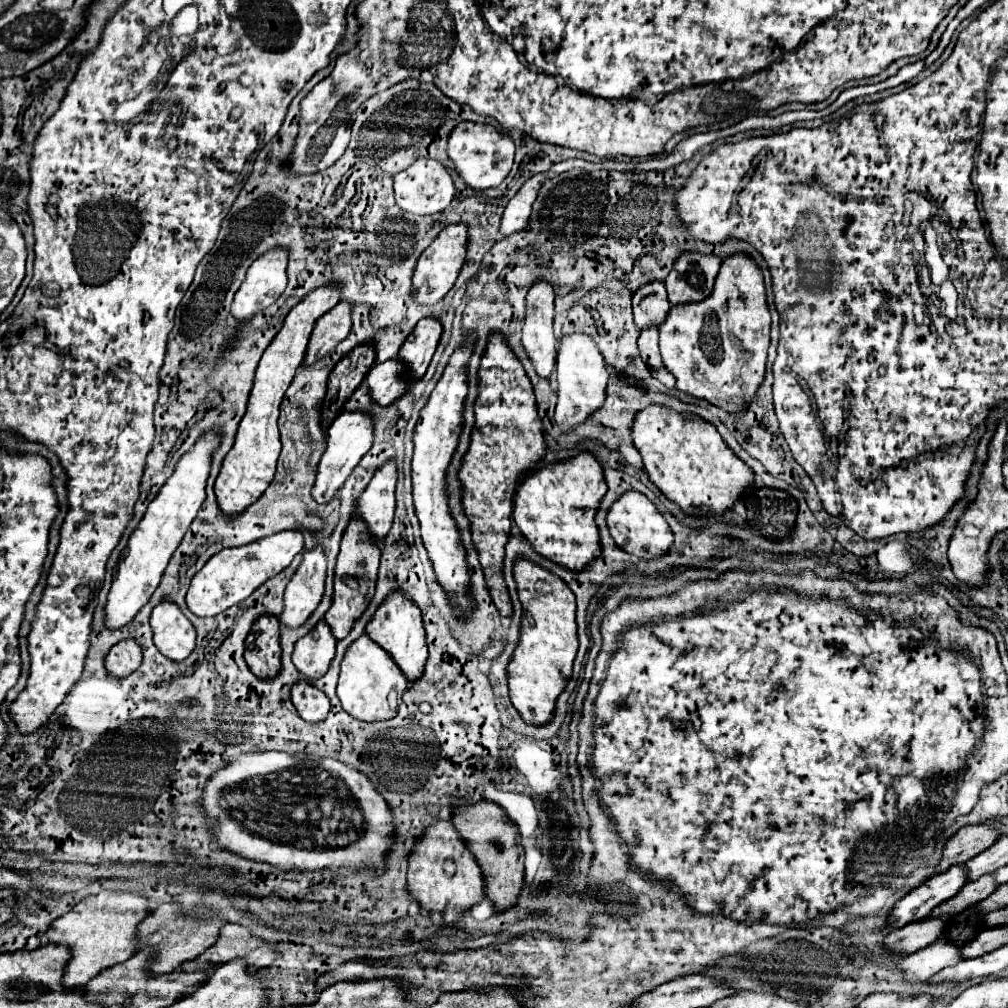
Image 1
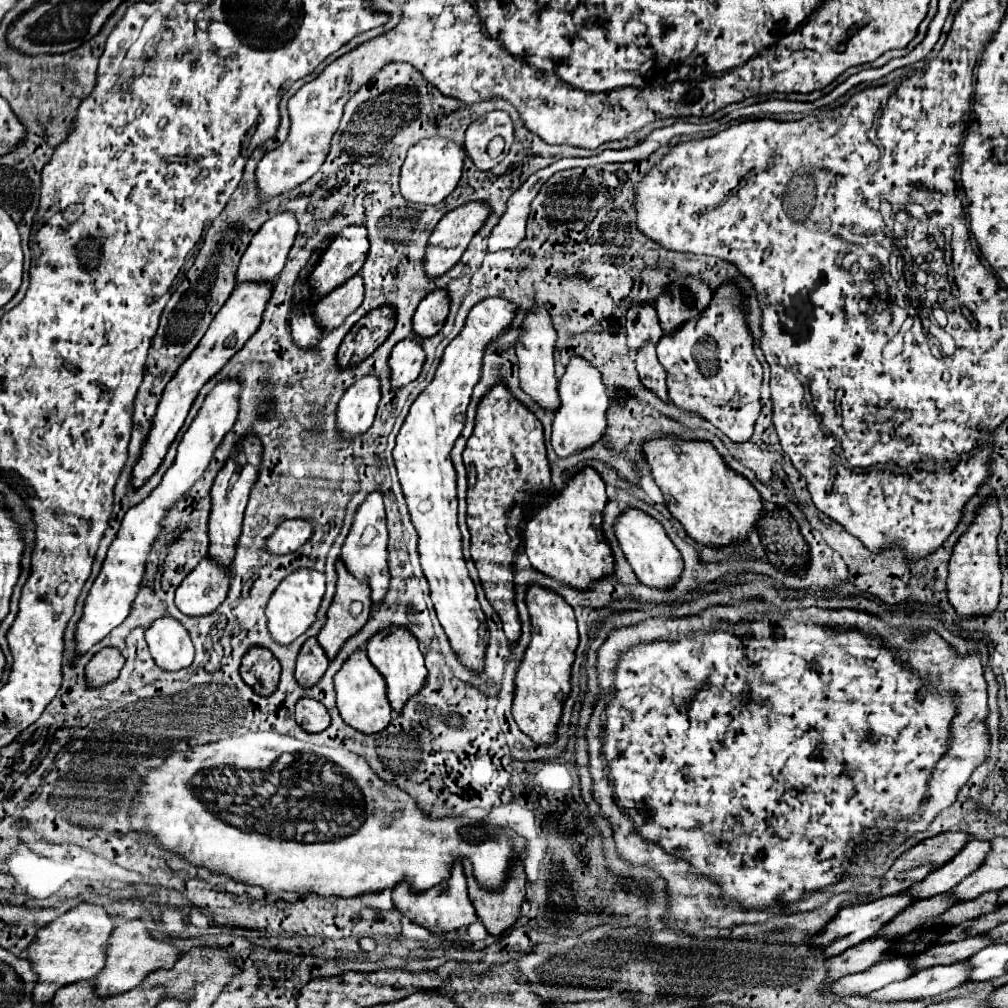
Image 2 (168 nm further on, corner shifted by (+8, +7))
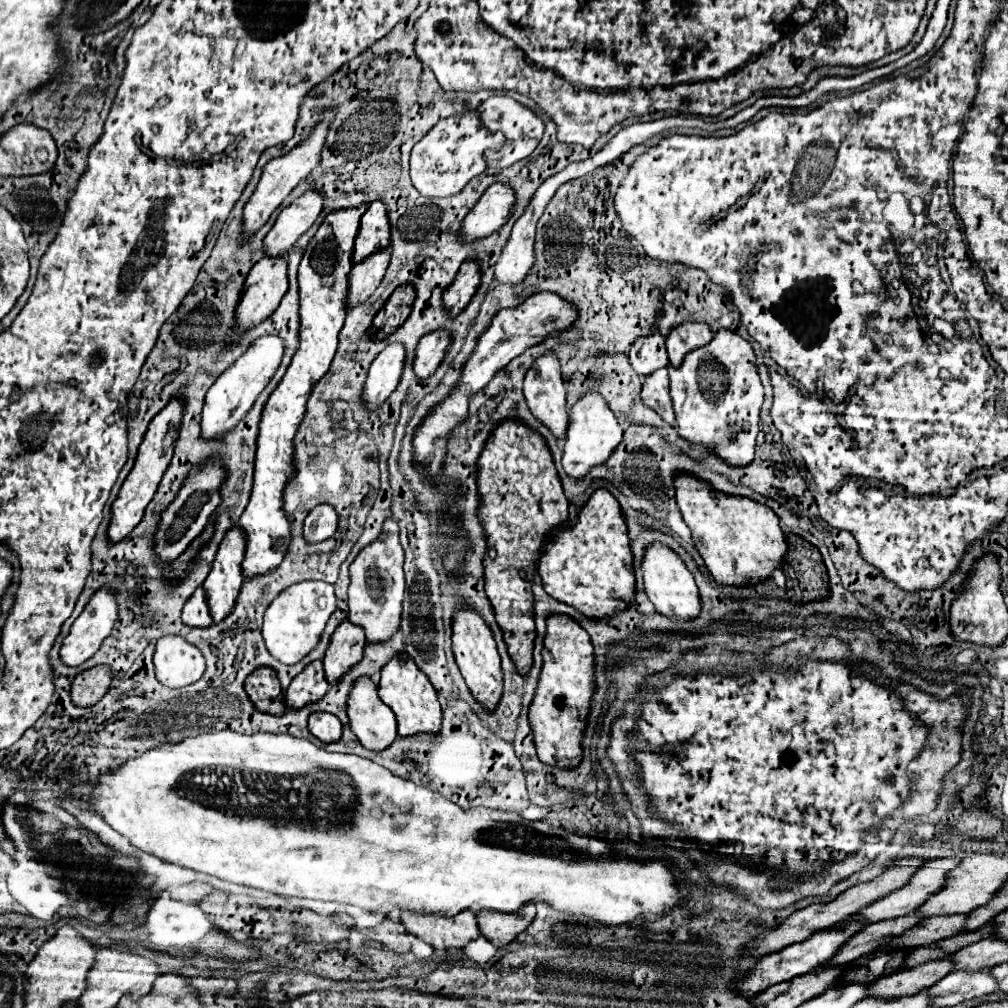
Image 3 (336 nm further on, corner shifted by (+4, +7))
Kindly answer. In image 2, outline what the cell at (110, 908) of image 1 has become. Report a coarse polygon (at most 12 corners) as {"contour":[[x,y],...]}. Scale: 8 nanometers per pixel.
{"contour":[[81,902],[39,928],[29,960],[33,1000],[49,1004],[91,980],[115,918]]}

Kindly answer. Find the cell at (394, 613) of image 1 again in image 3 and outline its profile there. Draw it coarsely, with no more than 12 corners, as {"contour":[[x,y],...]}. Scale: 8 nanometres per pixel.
{"contour":[[409,656],[383,666],[379,698],[401,738],[439,734],[441,706]]}

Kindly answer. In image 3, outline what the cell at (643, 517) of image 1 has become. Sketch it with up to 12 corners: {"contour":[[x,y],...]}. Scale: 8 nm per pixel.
{"contour":[[663,544],[645,550],[645,592],[659,614],[701,612],[693,574]]}

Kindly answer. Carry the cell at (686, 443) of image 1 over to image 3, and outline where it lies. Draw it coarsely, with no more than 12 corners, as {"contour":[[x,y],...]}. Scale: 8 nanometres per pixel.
{"contour":[[675,478],[717,584],[761,584],[787,542],[771,508]]}

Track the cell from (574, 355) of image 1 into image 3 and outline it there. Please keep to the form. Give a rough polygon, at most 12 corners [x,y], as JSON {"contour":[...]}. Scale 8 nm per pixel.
{"contour":[[603,398],[573,406],[563,470],[581,480],[607,462],[623,428]]}

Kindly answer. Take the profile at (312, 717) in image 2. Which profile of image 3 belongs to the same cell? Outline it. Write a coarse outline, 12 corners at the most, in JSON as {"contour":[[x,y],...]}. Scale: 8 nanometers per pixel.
{"contour":[[333,714],[309,716],[309,732],[325,744],[337,742],[341,722]]}

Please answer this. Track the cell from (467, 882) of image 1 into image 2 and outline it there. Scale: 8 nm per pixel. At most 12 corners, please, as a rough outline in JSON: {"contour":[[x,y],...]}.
{"contour":[[457,860],[425,892],[393,888],[393,904],[433,932],[475,922]]}

